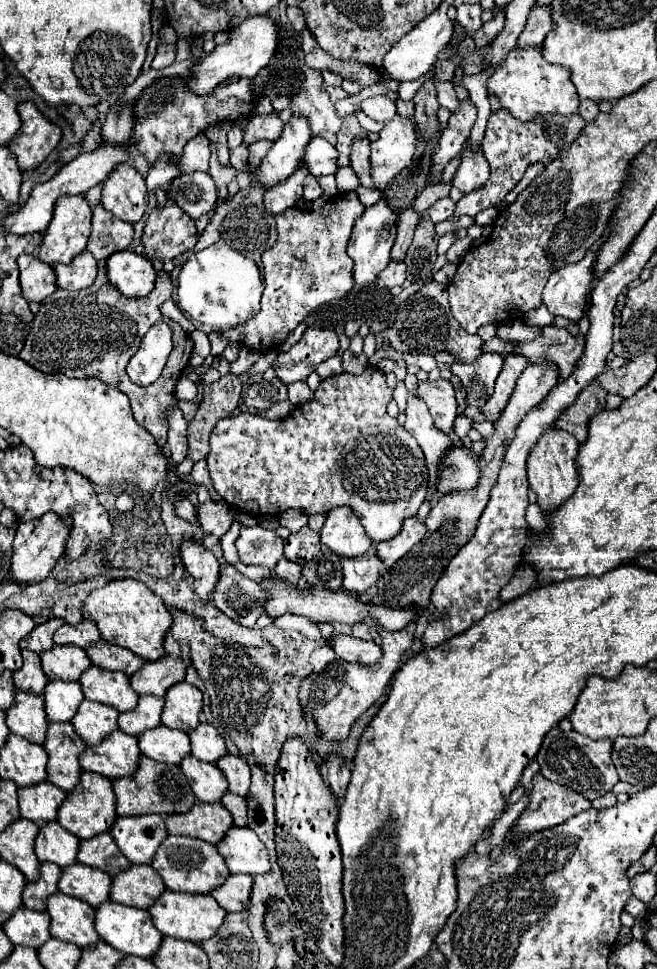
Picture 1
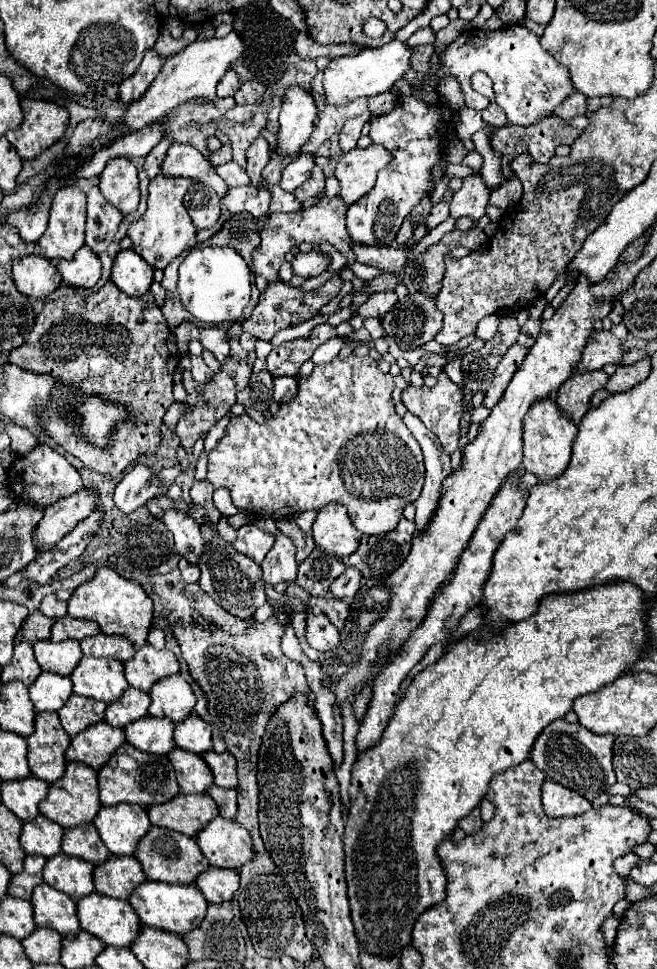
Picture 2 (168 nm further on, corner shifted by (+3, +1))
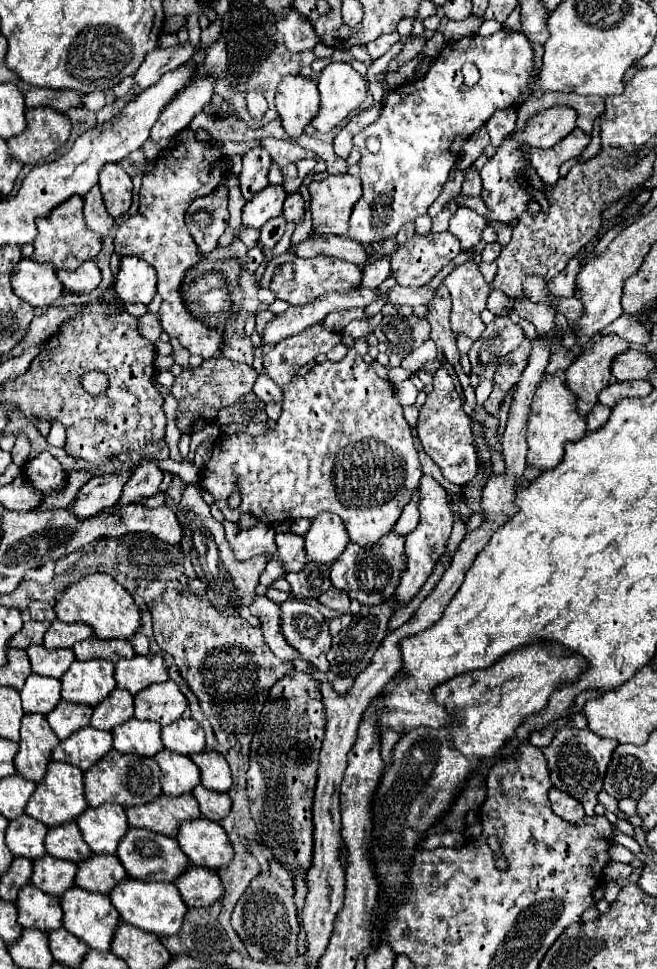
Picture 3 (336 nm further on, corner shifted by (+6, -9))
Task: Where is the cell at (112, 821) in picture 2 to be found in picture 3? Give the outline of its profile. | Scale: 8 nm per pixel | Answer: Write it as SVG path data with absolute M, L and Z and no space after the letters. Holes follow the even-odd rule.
M119 804L85 810L85 814L77 818L77 826L89 848L101 854L115 854L121 838L129 830L125 808Z

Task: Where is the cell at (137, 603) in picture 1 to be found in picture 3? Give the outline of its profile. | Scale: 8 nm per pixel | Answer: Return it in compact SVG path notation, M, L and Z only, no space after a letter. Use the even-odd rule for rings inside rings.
M89 574L81 582L71 584L63 592L61 600L57 600L55 612L61 622L89 624L95 636L101 640L113 640L113 638L131 640L141 626L139 606L135 604L131 594L121 584L117 584L109 574Z

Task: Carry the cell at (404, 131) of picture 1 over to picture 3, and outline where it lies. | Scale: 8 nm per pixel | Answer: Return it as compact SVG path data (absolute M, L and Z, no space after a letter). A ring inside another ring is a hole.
M351 174L327 176L309 184L313 228L321 234L345 234L349 216L361 198L361 180Z

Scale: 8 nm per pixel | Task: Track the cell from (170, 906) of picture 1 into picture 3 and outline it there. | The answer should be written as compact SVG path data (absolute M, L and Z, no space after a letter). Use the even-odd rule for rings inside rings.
M125 880L117 884L109 894L113 906L121 914L121 920L127 924L133 924L145 932L157 934L159 938L169 938L181 930L181 922L185 922L185 910L189 910L183 904L183 898L175 884L165 882L139 882L139 880Z

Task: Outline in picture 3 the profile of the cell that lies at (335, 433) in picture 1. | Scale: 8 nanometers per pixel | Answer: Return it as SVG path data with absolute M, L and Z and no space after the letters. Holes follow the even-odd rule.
M351 348L339 362L327 360L313 364L305 376L295 376L283 386L283 394L283 412L275 430L255 438L231 434L215 442L211 460L201 472L201 488L215 498L215 504L231 522L237 522L243 514L251 514L259 522L281 524L297 518L315 518L321 512L333 512L343 520L351 542L359 546L379 542L393 530L403 506L411 502L423 476L413 448L411 428L403 418L393 386L381 380L371 364L365 364ZM235 480L239 482L241 494L239 508L231 508L227 502L235 488Z

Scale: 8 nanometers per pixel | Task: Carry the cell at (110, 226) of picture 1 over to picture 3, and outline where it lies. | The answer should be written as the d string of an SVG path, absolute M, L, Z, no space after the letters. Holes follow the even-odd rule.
M93 186L89 190L89 194L85 196L85 224L91 232L99 234L101 238L107 238L107 234L111 232L115 220L113 216L109 216L109 212L105 210L105 204L103 204L103 198L101 198L101 192L99 192L99 186Z

